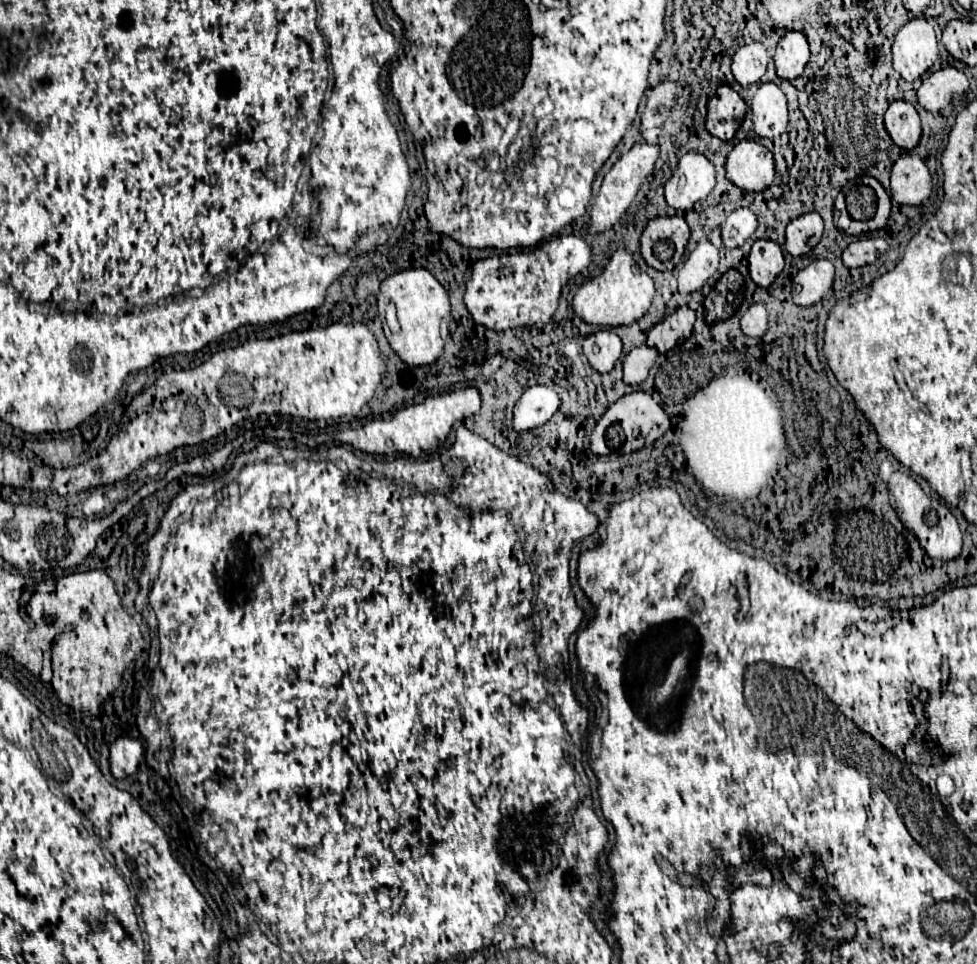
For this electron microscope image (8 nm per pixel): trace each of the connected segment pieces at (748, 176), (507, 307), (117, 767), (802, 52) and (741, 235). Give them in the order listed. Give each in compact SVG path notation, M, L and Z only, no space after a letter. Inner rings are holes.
M745 139L727 155L725 173L743 191L763 191L773 183L773 157L767 147Z
M559 235L551 241L543 243L543 247L535 247L529 251L517 251L516 253L503 252L489 259L479 259L472 264L471 279L465 287L465 305L473 317L475 323L485 325L493 331L505 331L515 327L535 327L541 321L541 327L555 315L559 305L561 287L581 273L591 263L591 247L583 237L577 235Z
M119 737L111 745L111 773L115 779L125 779L137 773L143 759L143 745L129 737Z
M789 31L777 45L775 51L775 69L781 79L795 79L803 73L809 61L809 45L803 33Z
M737 209L733 211L723 227L721 227L721 237L723 237L723 245L727 249L735 249L741 247L757 229L757 217L749 211L749 209Z

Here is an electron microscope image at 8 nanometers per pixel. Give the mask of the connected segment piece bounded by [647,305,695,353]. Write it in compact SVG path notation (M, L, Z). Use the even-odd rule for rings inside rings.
M687 305L679 307L675 313L665 317L661 323L657 323L649 331L647 345L655 347L659 353L667 353L679 341L683 341L691 335L693 323L695 323L695 313Z

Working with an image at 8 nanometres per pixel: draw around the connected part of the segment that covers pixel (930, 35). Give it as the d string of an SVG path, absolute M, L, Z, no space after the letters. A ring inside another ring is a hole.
M923 17L913 19L899 29L899 33L895 35L895 43L893 43L893 69L905 81L919 81L925 73L930 71L931 67L939 64L938 40L935 39L935 31Z

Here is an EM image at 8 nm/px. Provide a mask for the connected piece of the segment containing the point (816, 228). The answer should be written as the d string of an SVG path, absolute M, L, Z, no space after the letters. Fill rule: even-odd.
M805 213L793 219L785 231L785 249L799 257L809 253L823 235L823 219L817 213Z

